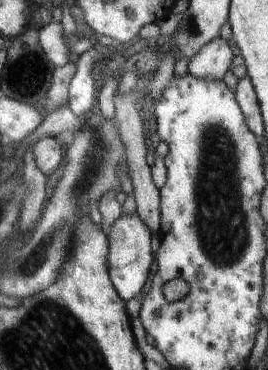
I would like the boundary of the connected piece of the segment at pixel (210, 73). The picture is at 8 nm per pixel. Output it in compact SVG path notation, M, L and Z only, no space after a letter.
M218 35L216 39L202 47L194 57L190 57L188 64L190 75L196 75L198 79L223 81L235 57L230 46Z

